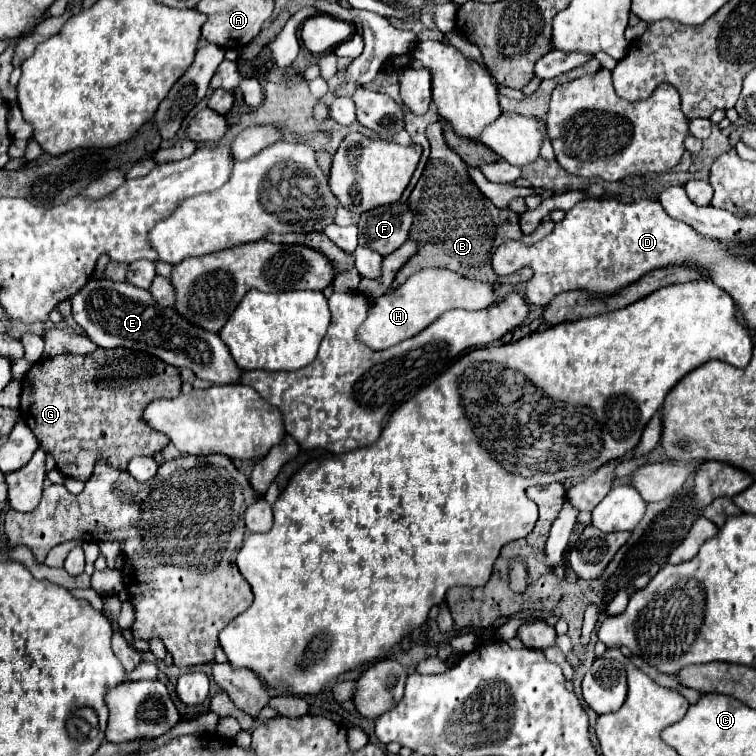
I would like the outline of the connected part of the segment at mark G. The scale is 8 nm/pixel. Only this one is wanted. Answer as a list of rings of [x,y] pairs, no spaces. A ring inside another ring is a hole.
[[[98,348],[96,352],[90,352],[86,356],[74,356],[74,354],[60,354],[60,356],[54,356],[54,358],[46,358],[46,360],[40,360],[36,362],[28,374],[24,376],[22,380],[22,394],[20,394],[20,418],[30,426],[30,430],[34,432],[34,436],[40,440],[40,446],[54,456],[56,460],[56,468],[64,474],[64,476],[70,476],[70,478],[76,478],[76,480],[82,480],[86,482],[90,476],[92,476],[92,470],[94,470],[94,464],[98,460],[98,454],[102,454],[108,464],[112,468],[118,468],[118,470],[126,470],[128,462],[134,458],[134,456],[152,456],[154,452],[160,452],[164,450],[164,446],[170,442],[164,434],[152,430],[148,424],[142,422],[142,410],[146,408],[146,404],[150,404],[152,400],[158,400],[158,398],[176,398],[180,394],[180,386],[182,386],[182,380],[178,376],[178,368],[162,362],[160,358],[152,356],[152,354],[144,354],[144,352],[136,352],[136,350],[128,350],[128,348],[112,348],[112,350],[106,350],[106,348]],[[70,370],[76,370],[76,374],[70,374]]]

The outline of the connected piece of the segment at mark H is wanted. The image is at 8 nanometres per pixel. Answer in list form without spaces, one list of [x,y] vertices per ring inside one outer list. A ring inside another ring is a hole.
[[[426,268],[412,274],[402,286],[394,288],[392,292],[372,300],[366,322],[358,328],[356,338],[362,344],[366,344],[370,350],[384,350],[394,344],[400,344],[402,340],[416,336],[418,332],[422,332],[436,318],[440,318],[444,312],[452,308],[482,310],[498,300],[500,300],[500,294],[492,284],[464,278],[446,268]]]

